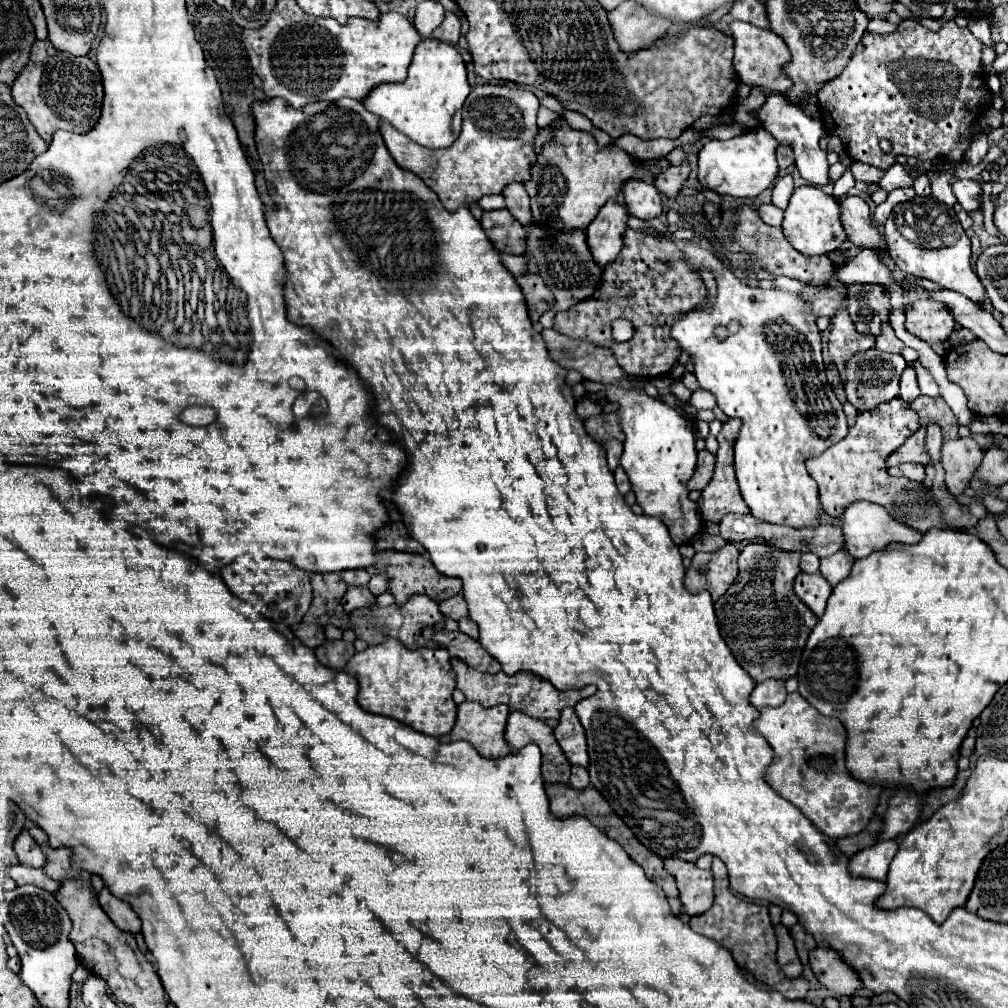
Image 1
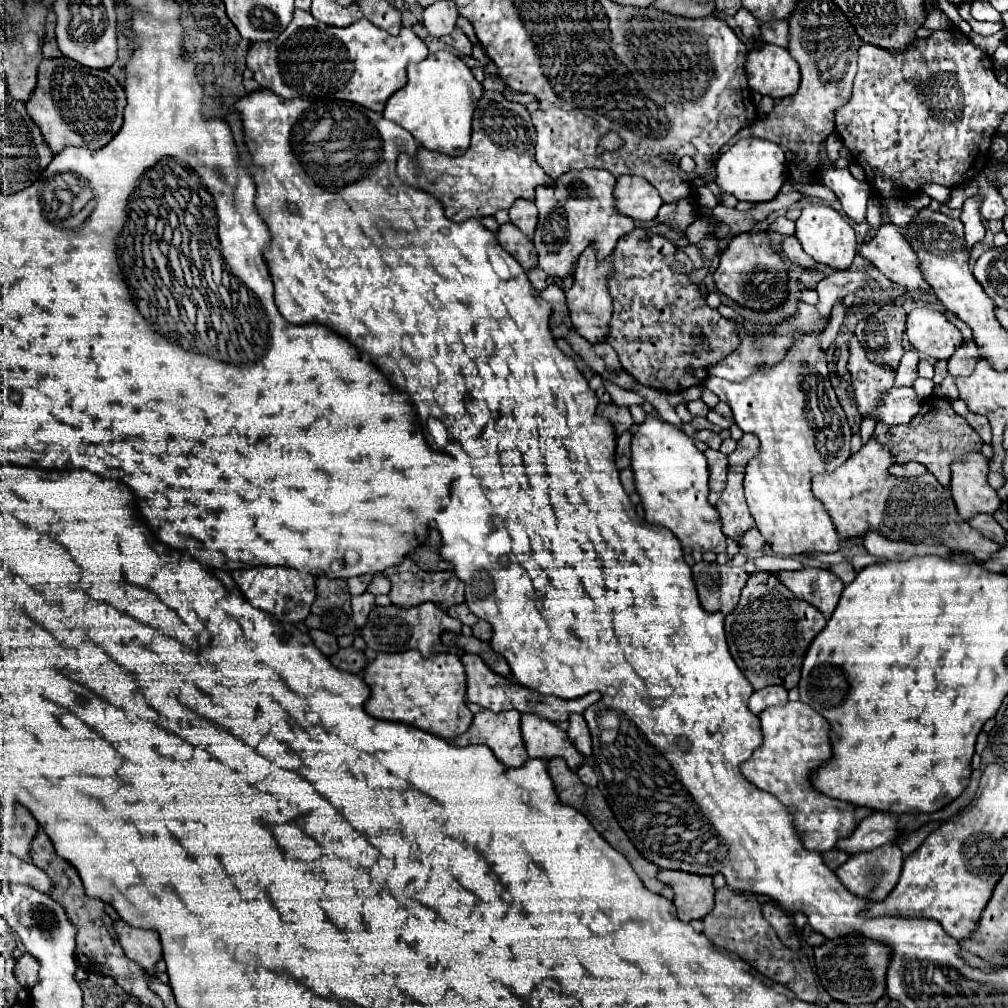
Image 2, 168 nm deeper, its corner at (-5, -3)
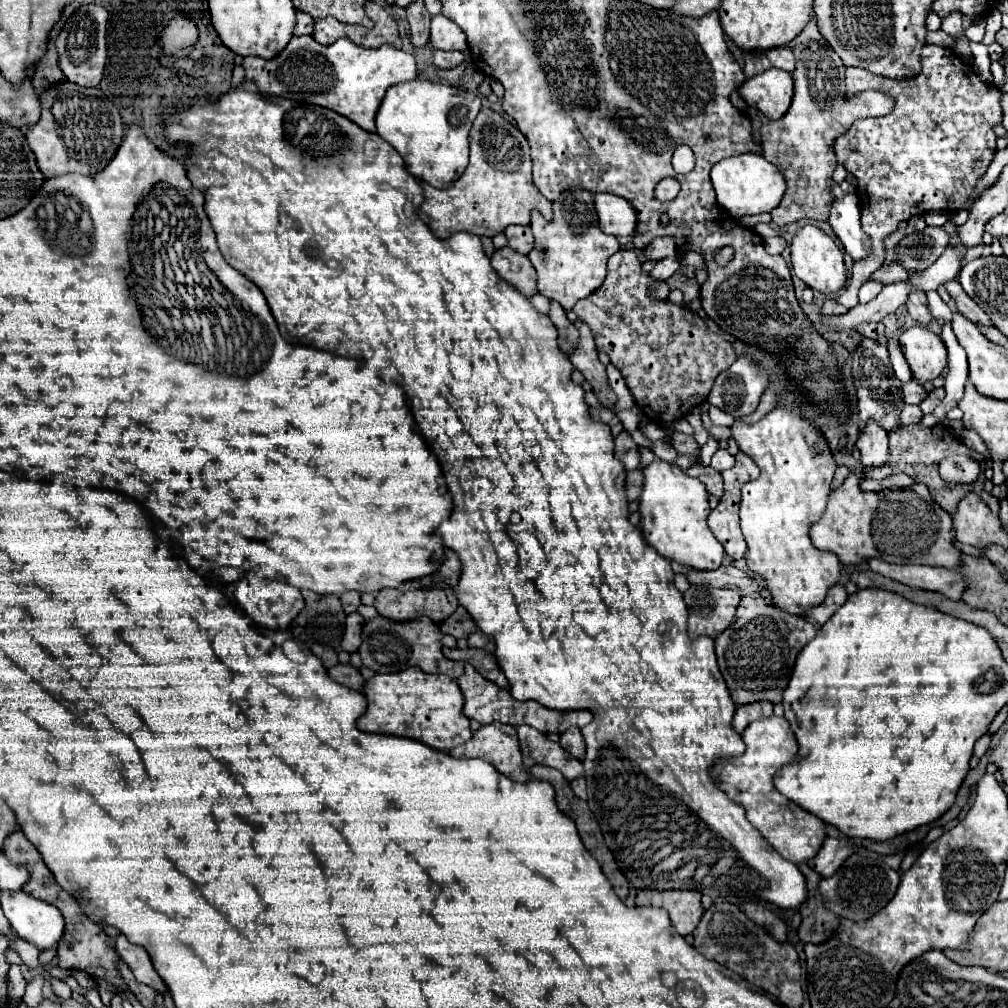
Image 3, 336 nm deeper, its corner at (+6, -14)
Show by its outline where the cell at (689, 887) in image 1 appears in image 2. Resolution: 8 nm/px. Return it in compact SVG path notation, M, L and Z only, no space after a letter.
M659 871L657 879L673 889L673 903L681 921L689 923L693 919L703 919L711 911L715 895L711 877L683 871Z

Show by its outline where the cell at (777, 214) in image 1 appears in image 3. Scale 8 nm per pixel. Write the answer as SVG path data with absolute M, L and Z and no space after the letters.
M774 236L764 240L764 248L768 250L768 254L782 254L782 250L786 248L786 240L782 236Z

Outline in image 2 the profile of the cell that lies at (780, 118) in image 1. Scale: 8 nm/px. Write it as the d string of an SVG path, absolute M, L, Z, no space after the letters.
M827 167L823 169L819 181L837 195L847 217L851 217L855 223L865 221L867 201L871 195L871 187L867 181L857 181L851 175L849 167L843 169Z

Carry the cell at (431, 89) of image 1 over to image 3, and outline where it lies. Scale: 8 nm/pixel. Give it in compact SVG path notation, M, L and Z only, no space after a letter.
M414 78L388 88L376 114L378 136L392 144L412 176L432 184L450 186L468 166L468 132L480 112L480 98L428 78Z

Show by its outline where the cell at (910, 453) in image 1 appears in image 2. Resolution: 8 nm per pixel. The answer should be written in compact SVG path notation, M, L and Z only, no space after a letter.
M937 399L931 409L927 409L927 413L919 413L911 419L911 423L907 425L897 425L891 427L882 422L876 424L874 436L880 443L883 441L885 445L889 445L893 457L903 457L907 455L907 459L911 461L919 461L923 463L943 487L949 487L951 483L951 463L955 463L955 459L961 459L963 455L967 455L969 451L981 449L983 441L981 437L973 431L973 427L959 417L947 399Z

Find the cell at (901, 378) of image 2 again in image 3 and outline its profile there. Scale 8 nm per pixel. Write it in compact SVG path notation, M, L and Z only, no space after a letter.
M908 382L908 384L902 384L902 396L904 396L904 402L906 404L920 404L924 398L926 398L926 390L922 384L918 382Z

